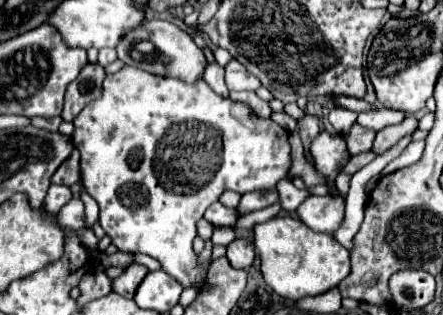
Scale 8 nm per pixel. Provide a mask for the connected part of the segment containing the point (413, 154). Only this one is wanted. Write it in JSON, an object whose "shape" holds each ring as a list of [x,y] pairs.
{"shape":[[[413,141],[413,143],[409,143],[409,145],[405,147],[405,151],[403,151],[397,159],[393,159],[393,161],[383,169],[383,173],[393,173],[395,169],[401,169],[401,167],[405,167],[405,165],[413,165],[415,161],[421,159],[423,147],[425,147],[425,141]]]}

